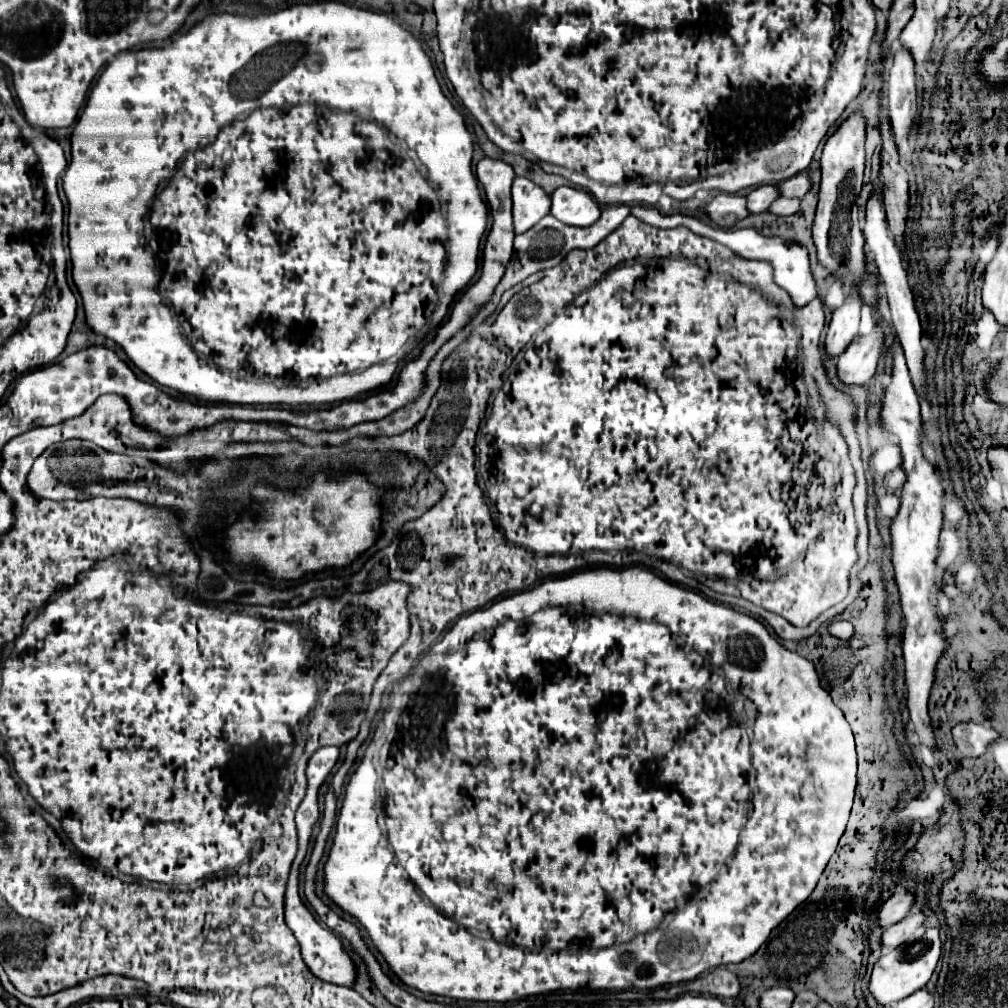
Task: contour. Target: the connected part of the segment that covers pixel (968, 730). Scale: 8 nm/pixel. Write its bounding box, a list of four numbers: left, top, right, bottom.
[952,724,1000,756]

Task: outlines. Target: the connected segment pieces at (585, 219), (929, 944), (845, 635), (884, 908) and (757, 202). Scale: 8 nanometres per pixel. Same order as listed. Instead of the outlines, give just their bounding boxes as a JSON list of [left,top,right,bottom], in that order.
[[550,186,600,226],[870,928,942,1006],[828,620,854,640],[878,890,916,928],[748,184,780,212]]

